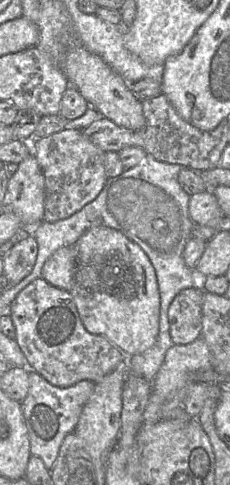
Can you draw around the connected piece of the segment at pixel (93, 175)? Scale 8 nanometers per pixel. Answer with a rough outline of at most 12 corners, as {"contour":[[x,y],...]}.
{"contour":[[83,130],[29,143],[45,179],[44,221],[99,195],[105,152]]}

